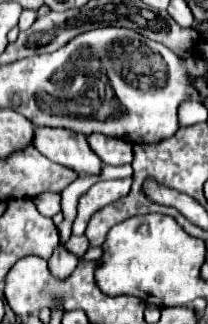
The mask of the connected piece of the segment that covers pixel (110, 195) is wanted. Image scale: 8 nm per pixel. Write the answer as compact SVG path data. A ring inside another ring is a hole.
M132 177L128 179L118 179L118 181L98 181L94 183L78 201L78 215L72 227L72 235L84 235L86 225L90 221L90 217L100 211L102 207L122 199L124 195L128 195L132 187Z

